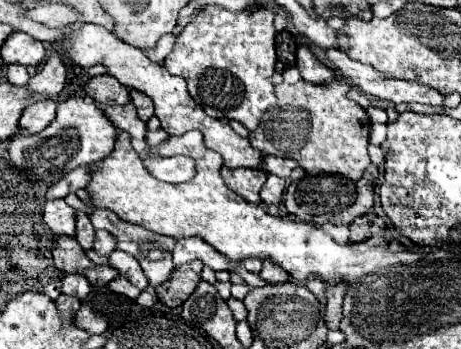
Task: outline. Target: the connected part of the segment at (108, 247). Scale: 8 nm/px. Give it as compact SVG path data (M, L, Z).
M96 231L96 239L94 239L94 251L98 255L110 255L116 249L114 237L108 231Z

